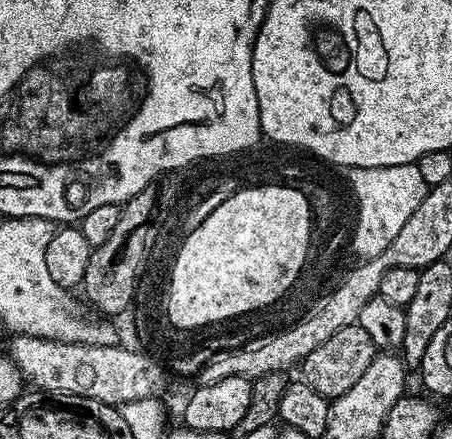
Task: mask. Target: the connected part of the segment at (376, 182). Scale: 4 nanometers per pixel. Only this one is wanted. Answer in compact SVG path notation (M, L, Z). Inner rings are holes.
M412 162L400 164L399 166L387 166L385 170L357 170L353 173L354 187L356 188L357 221L353 223L352 237L349 239L349 249L354 249L355 259L365 260L380 256L388 244L392 244L392 239L398 235L400 228L404 228L408 216L420 208L420 200L424 200L427 186L424 184L424 176L420 176L420 168Z

